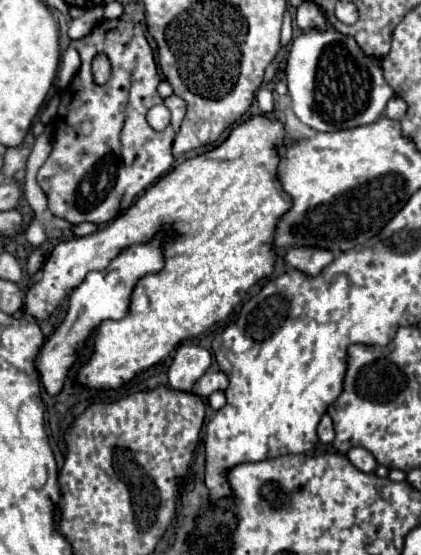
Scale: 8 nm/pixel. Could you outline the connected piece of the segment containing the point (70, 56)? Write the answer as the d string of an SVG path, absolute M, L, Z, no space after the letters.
M67 47L63 51L63 57L61 57L61 69L59 69L59 87L65 89L69 85L69 81L73 79L73 75L77 73L81 61L79 61L79 53L75 47Z

